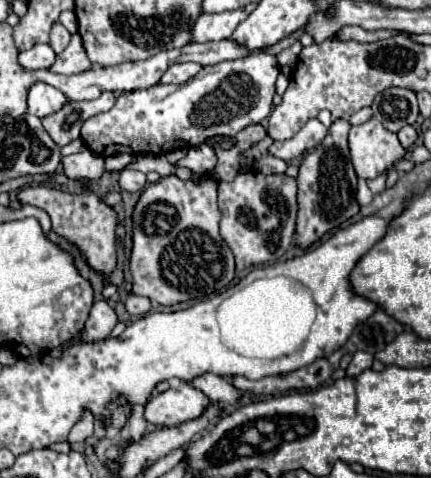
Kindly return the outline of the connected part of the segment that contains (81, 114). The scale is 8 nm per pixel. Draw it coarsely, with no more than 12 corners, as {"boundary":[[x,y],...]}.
{"boundary":[[114,93],[94,101],[68,101],[42,119],[62,147],[80,137],[86,119],[108,111]]}

